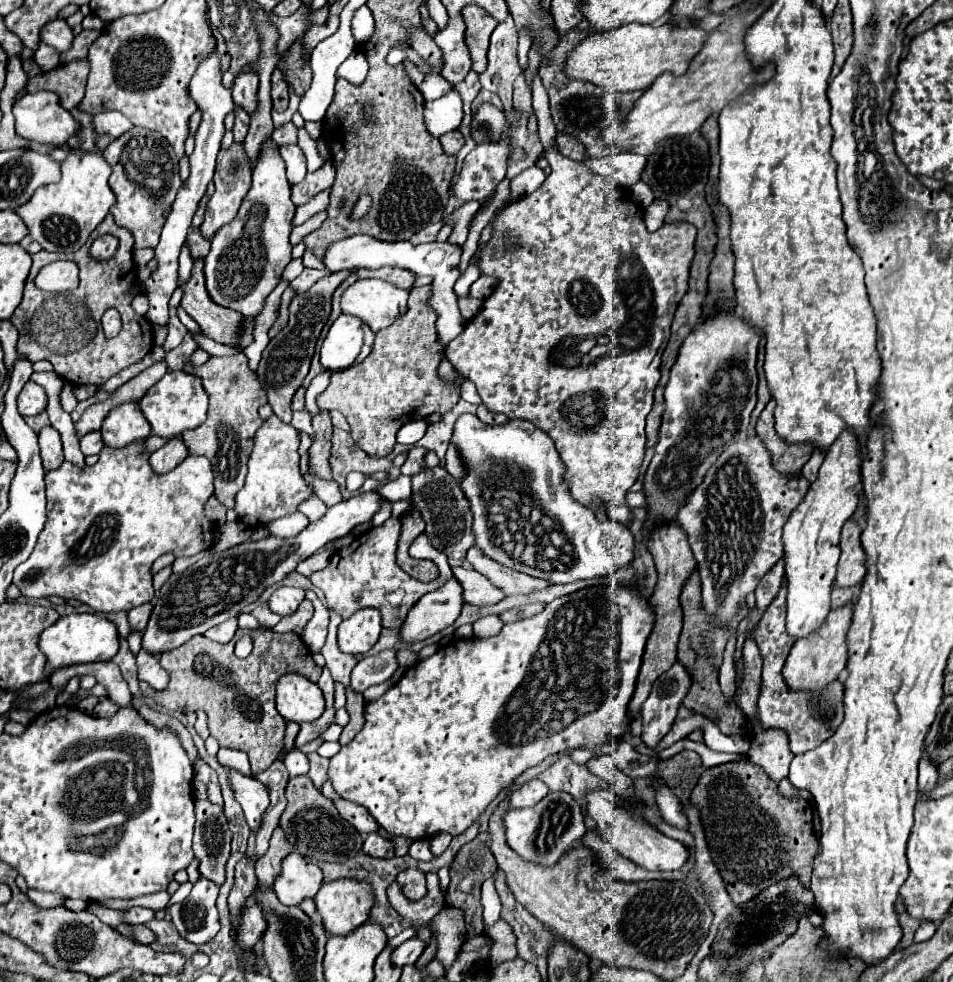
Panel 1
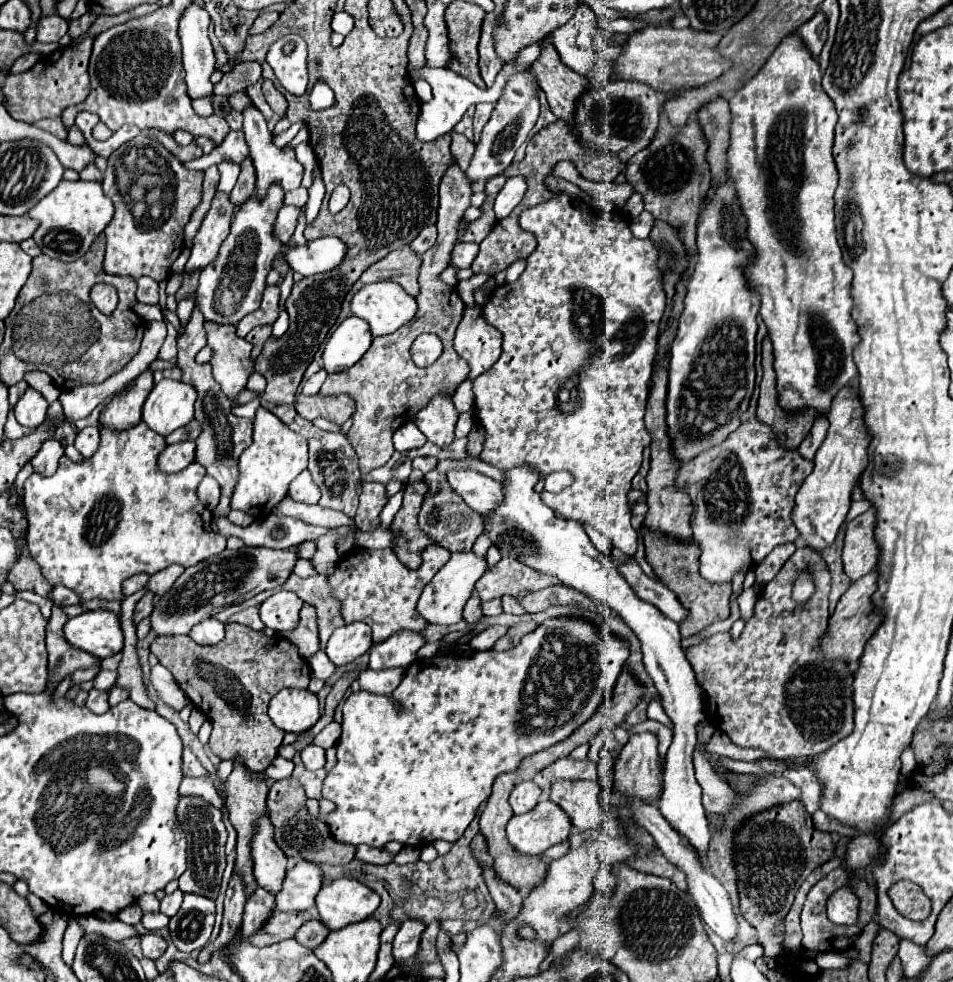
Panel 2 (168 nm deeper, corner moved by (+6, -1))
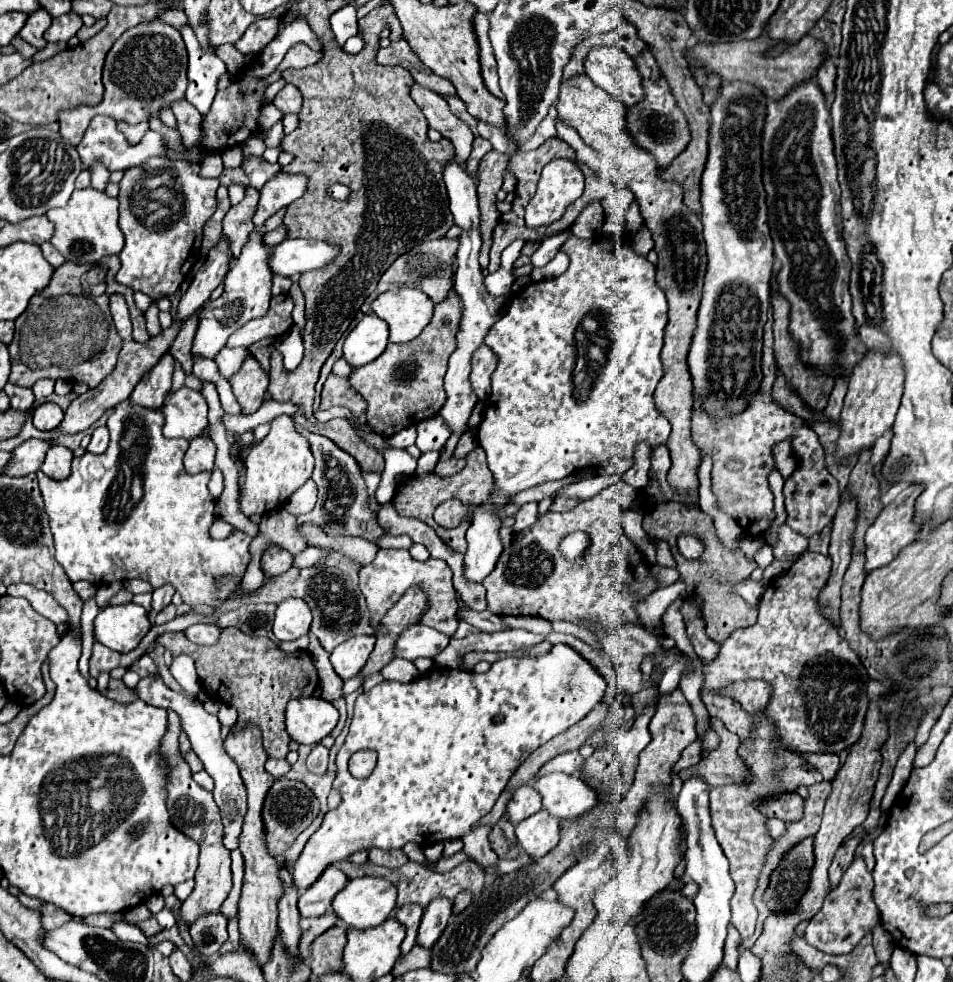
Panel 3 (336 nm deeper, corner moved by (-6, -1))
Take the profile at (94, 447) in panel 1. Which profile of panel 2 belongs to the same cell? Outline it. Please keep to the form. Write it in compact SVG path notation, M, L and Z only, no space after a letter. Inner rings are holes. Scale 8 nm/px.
M92 426L92 428L84 428L76 434L74 446L84 458L88 458L98 450L98 442L100 442L100 430Z

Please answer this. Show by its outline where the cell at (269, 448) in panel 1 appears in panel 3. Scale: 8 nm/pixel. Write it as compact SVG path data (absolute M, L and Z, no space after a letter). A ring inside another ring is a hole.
M278 416L272 420L270 434L250 448L246 456L246 476L244 476L244 496L240 508L246 516L262 516L270 510L282 508L288 496L298 490L314 470L314 456L310 452L310 444L304 436L300 436L294 428L290 416Z

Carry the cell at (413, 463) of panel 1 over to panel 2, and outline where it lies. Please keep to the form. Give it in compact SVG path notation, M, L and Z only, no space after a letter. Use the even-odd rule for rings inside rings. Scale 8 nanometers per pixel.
M416 456L412 460L412 470L420 470L420 472L430 472L434 466L436 466L436 458L430 458L430 456Z

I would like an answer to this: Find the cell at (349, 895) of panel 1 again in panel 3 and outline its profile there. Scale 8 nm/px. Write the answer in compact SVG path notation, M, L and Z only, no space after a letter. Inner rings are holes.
M354 878L332 902L346 928L372 928L382 924L396 908L396 886L384 878Z

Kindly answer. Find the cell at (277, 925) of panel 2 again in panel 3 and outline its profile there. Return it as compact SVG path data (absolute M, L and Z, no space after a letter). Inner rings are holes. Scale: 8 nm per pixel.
M326 912L324 916L318 916L318 918L302 918L302 922L300 922L300 926L302 926L302 940L300 940L302 958L310 958L312 942L336 924L338 924L338 916L334 912Z

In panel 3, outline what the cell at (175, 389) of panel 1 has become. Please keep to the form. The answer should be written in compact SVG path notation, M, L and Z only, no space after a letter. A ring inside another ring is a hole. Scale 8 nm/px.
M180 388L164 402L164 436L194 440L208 428L208 404L204 396L190 388Z

